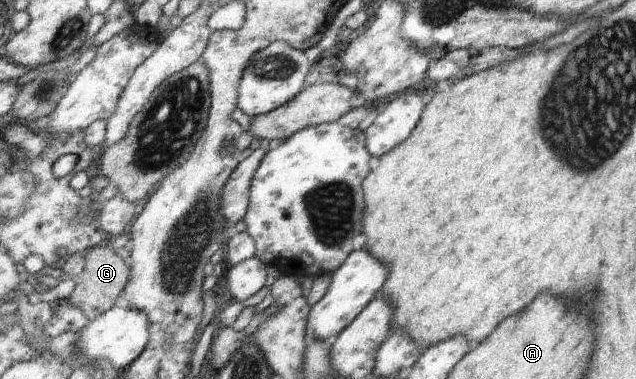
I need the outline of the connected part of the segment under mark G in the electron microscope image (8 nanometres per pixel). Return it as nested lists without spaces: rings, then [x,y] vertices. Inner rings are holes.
[[[108,243],[92,248],[85,253],[85,257],[85,270],[73,279],[76,286],[68,300],[77,305],[88,319],[97,319],[115,308],[115,300],[119,299],[129,283],[131,269],[129,263],[123,259],[123,253],[113,250]]]

